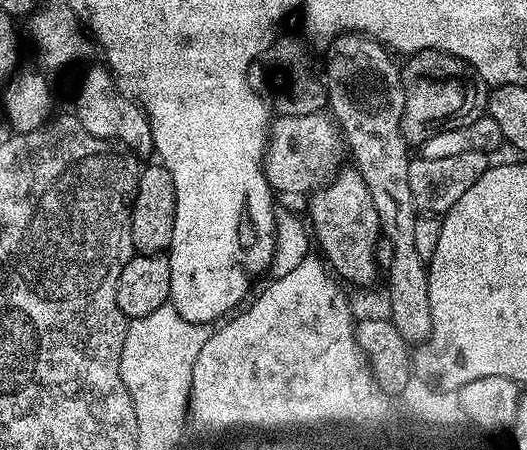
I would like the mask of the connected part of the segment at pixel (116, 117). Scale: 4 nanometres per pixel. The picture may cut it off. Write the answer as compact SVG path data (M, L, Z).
M100 65L91 67L81 78L75 110L79 124L83 124L91 136L106 138L108 142L120 142L138 156L152 155L154 149L149 118L128 94L119 89L117 79L113 77L108 65Z

